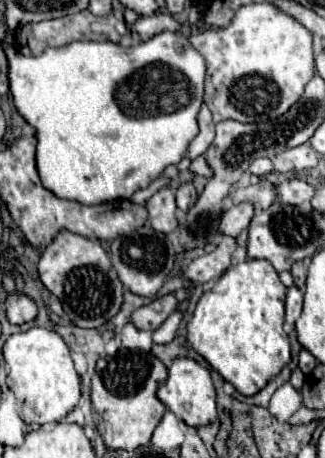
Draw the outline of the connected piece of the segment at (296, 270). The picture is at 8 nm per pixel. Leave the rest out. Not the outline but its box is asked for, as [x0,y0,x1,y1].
[291,261,307,291]

